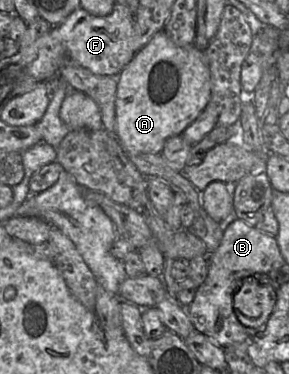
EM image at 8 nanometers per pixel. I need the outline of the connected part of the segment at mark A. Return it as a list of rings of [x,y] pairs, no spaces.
[[[164,30],[155,33],[121,70],[115,95],[116,138],[127,154],[160,153],[165,141],[181,135],[208,105],[211,79],[205,51],[195,46],[178,46]]]

